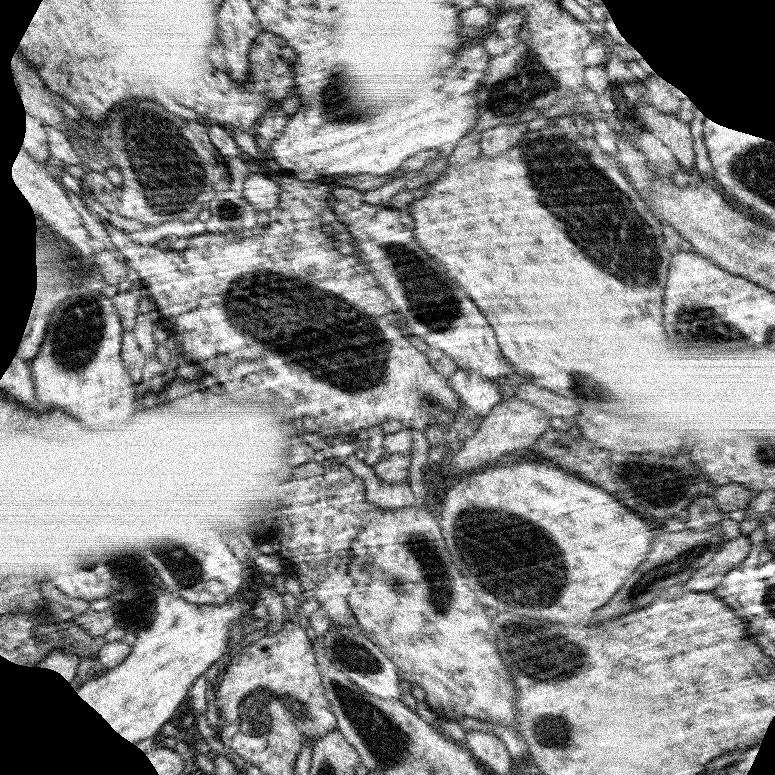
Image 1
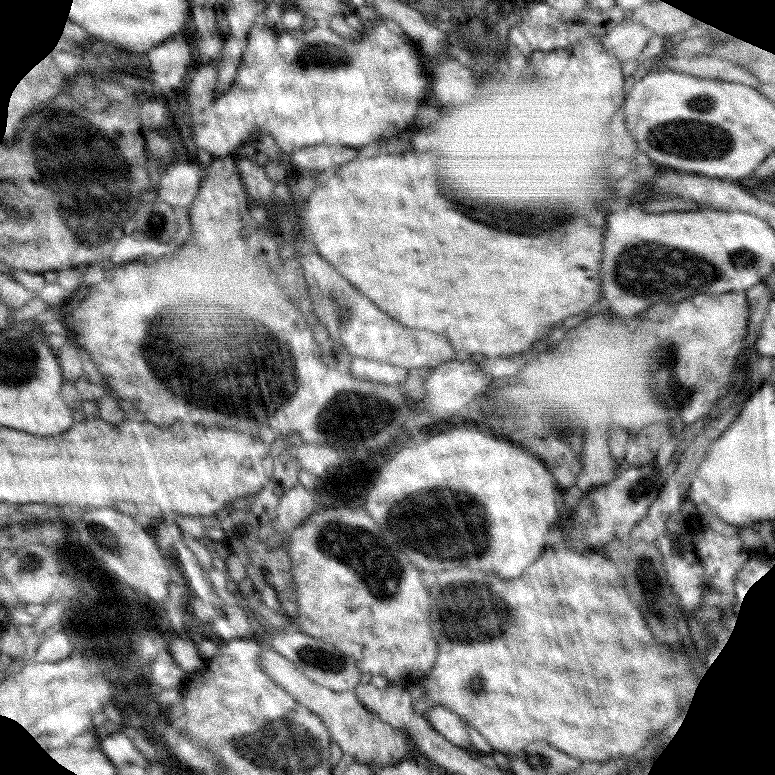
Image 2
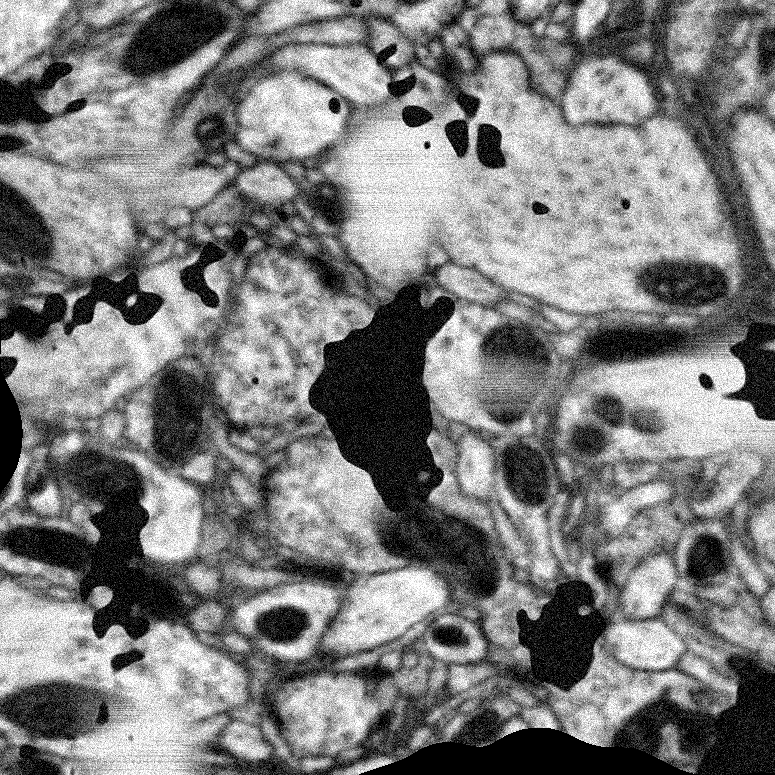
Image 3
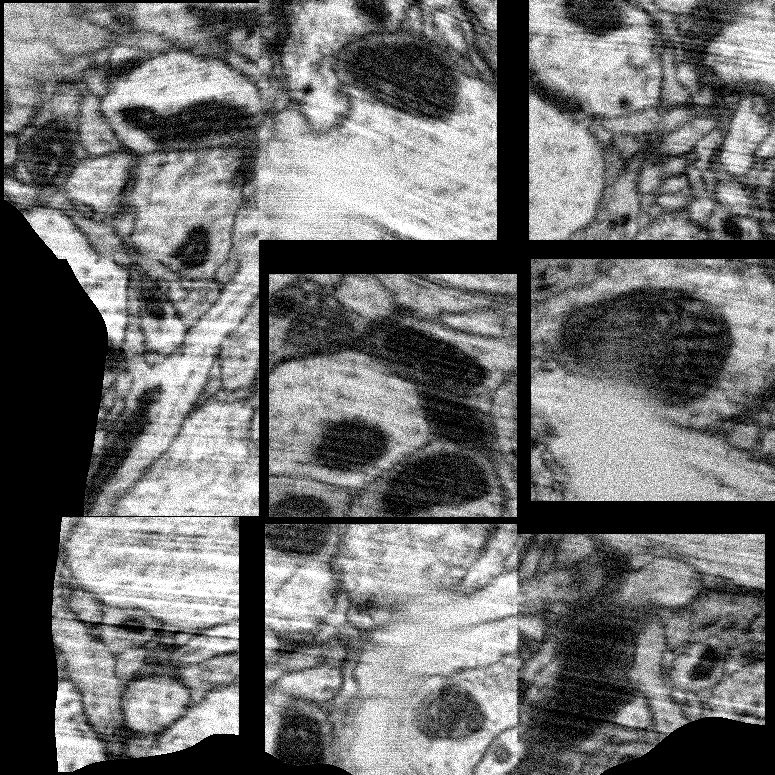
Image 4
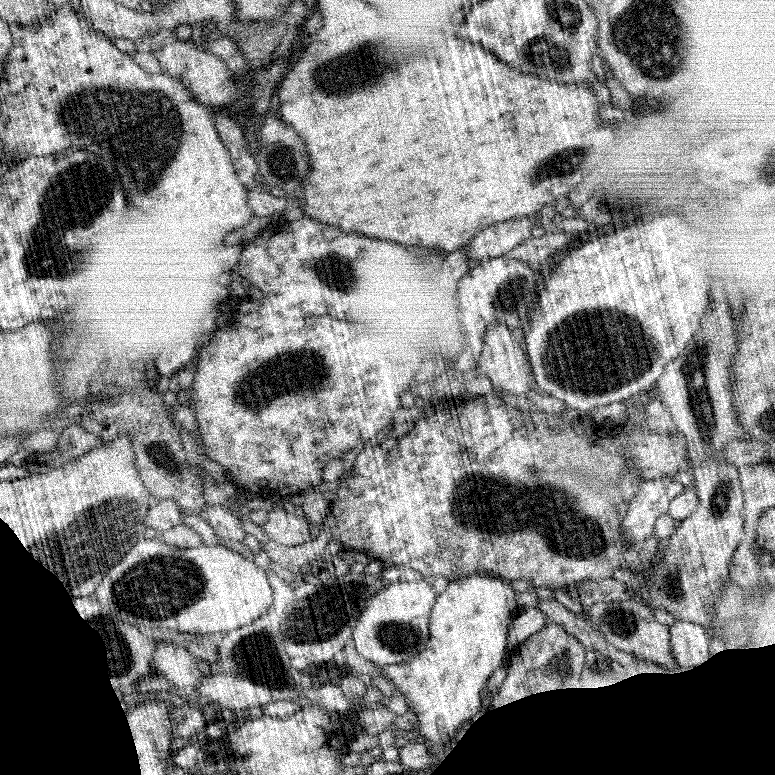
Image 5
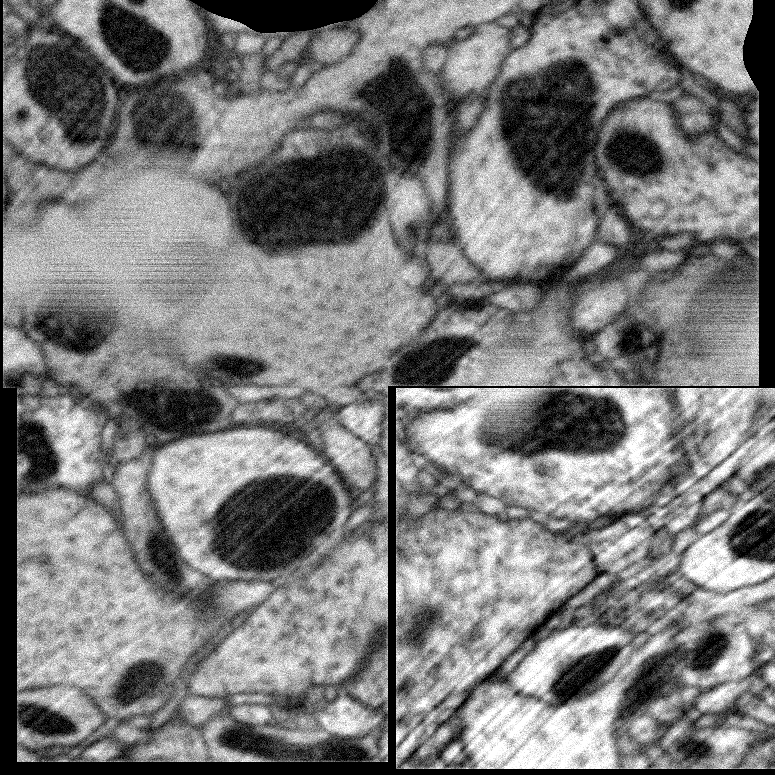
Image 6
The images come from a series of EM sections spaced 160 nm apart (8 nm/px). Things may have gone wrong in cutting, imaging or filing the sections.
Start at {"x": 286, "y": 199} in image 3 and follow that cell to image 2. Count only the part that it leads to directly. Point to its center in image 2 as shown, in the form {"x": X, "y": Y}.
{"x": 179, "y": 186}

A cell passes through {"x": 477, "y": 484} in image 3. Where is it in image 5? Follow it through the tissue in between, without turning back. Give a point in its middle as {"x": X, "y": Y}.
{"x": 505, "y": 362}

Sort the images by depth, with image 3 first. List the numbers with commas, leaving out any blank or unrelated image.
3, 5, 6, 1, 2, 4

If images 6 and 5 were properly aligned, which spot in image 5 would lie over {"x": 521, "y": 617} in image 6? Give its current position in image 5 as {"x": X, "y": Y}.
{"x": 404, "y": 548}

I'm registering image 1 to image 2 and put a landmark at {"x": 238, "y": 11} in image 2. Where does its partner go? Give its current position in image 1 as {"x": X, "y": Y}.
{"x": 303, "y": 61}

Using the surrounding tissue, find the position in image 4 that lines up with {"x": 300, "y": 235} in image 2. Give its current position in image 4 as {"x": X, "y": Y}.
{"x": 586, "y": 211}

